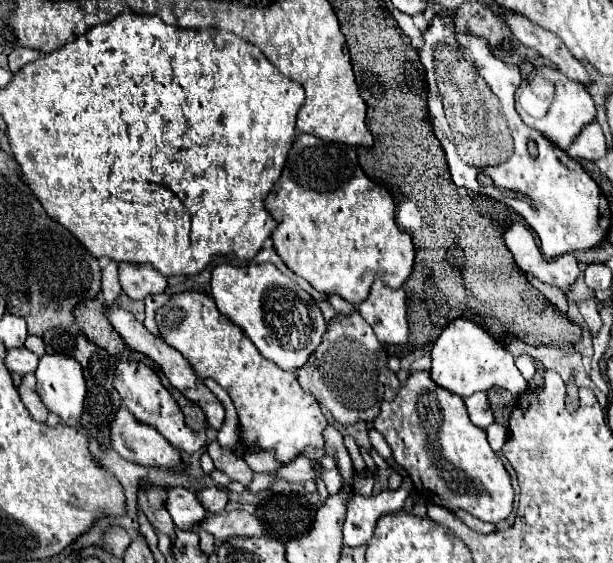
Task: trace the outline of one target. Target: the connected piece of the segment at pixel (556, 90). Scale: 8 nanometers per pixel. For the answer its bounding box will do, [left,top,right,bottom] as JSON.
[516,66,596,152]

